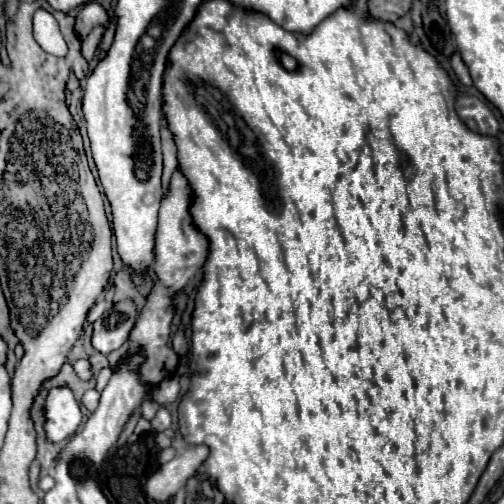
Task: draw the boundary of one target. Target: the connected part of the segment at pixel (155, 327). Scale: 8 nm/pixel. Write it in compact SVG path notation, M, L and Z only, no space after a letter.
M176 170L170 182L170 194L162 200L160 216L158 216L158 230L156 230L156 262L154 270L158 274L158 284L154 284L152 294L148 296L148 302L130 334L130 348L128 350L144 350L144 364L140 368L142 380L146 384L160 384L166 376L176 372L178 366L178 354L168 344L170 340L170 322L174 316L172 300L178 290L182 290L188 280L202 268L206 256L208 256L208 240L192 226L190 214L188 214L188 202L190 202L190 190L184 180L184 176Z

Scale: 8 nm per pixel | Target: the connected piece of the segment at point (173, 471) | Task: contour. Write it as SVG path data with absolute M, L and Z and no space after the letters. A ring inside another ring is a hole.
M190 446L182 454L178 454L174 460L164 464L158 472L154 472L146 486L144 492L156 500L156 502L168 502L170 498L176 496L180 488L184 488L186 480L198 470L198 466L206 460L208 448L204 446Z

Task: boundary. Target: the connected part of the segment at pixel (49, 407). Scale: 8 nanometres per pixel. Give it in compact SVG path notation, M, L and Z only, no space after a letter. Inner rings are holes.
M68 384L50 388L44 402L44 430L48 442L64 442L82 422L82 410Z

